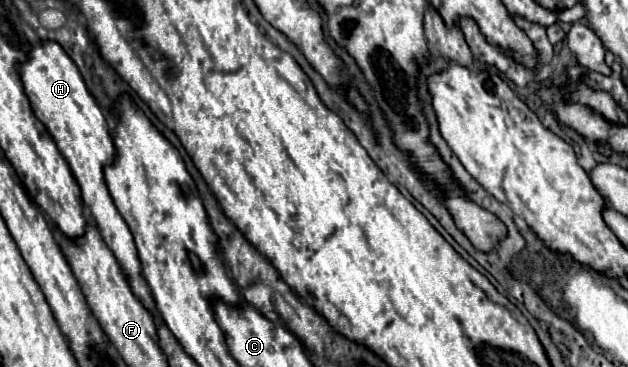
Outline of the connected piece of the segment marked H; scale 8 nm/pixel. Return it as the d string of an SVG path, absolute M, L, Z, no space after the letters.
M44 42L42 46L38 46L30 52L28 62L20 64L18 70L20 70L22 84L24 84L26 96L30 98L30 104L32 104L36 118L48 128L58 150L62 152L62 156L70 164L70 170L80 186L80 192L82 192L82 202L92 212L104 242L114 252L122 270L126 272L130 286L132 286L132 292L142 300L142 304L150 312L156 314L154 300L152 300L148 286L144 284L144 278L140 274L140 260L136 254L132 234L128 230L128 224L124 224L124 218L118 214L116 206L112 204L112 198L108 196L108 188L106 188L104 174L102 174L102 168L106 164L110 164L114 158L112 136L110 136L110 130L106 126L104 114L100 112L94 98L86 90L86 84L76 68L76 64L68 58L68 54L56 42Z

